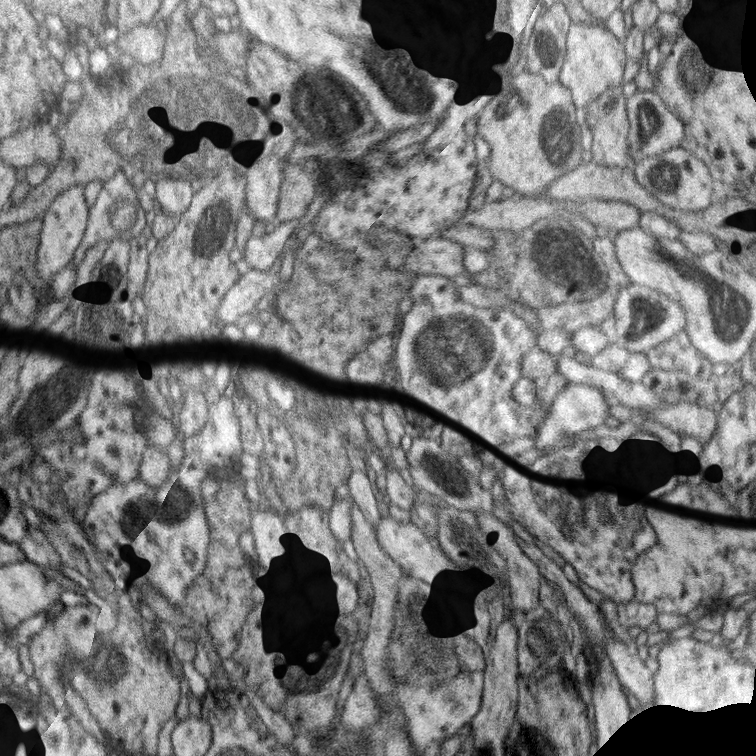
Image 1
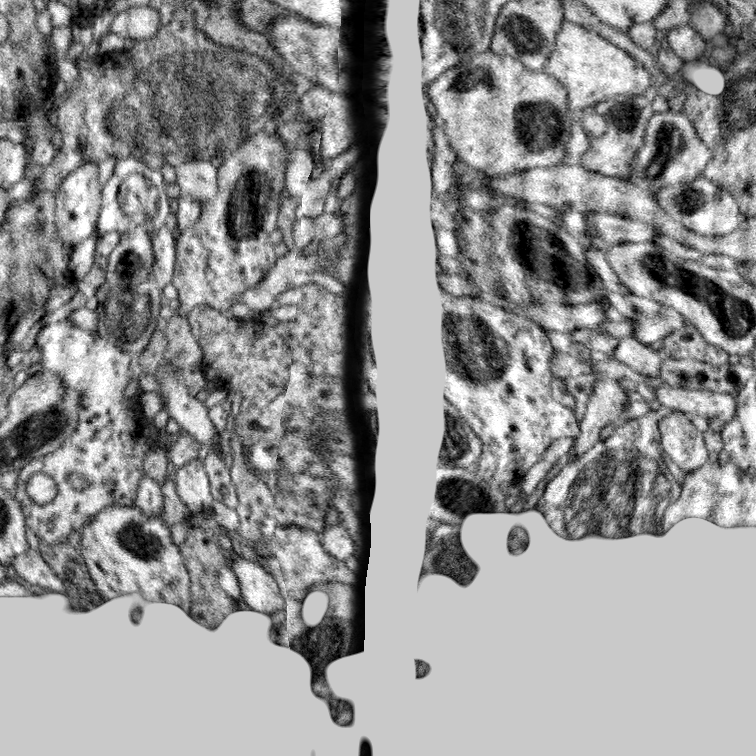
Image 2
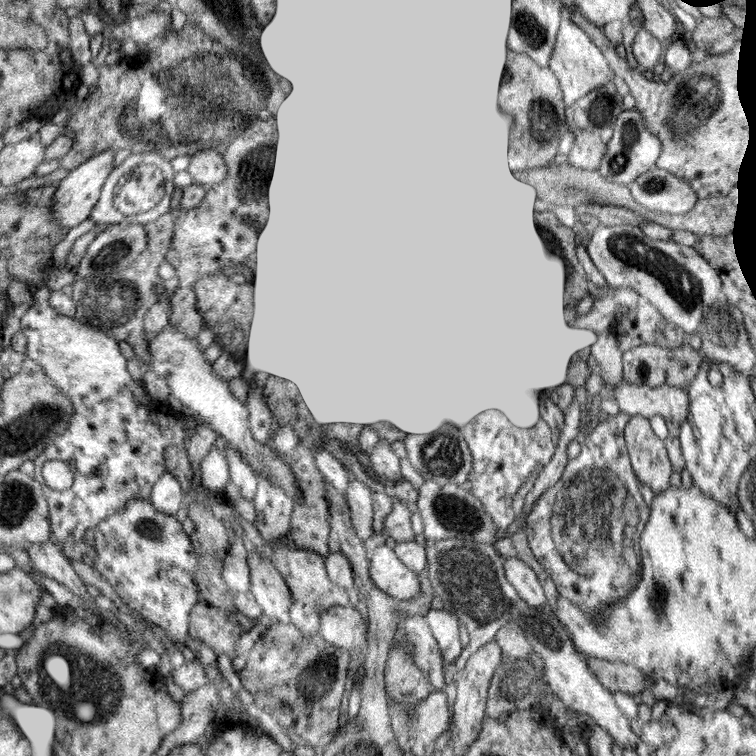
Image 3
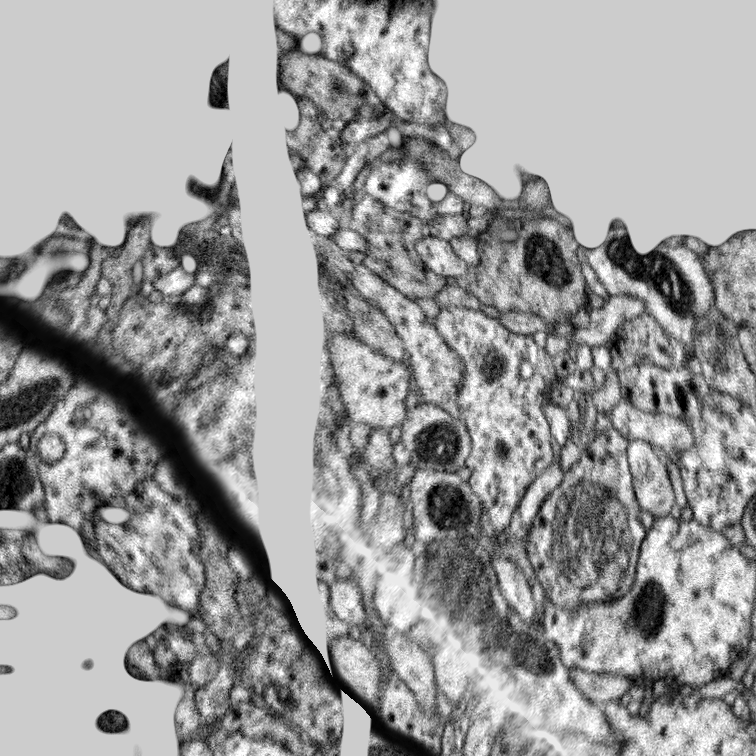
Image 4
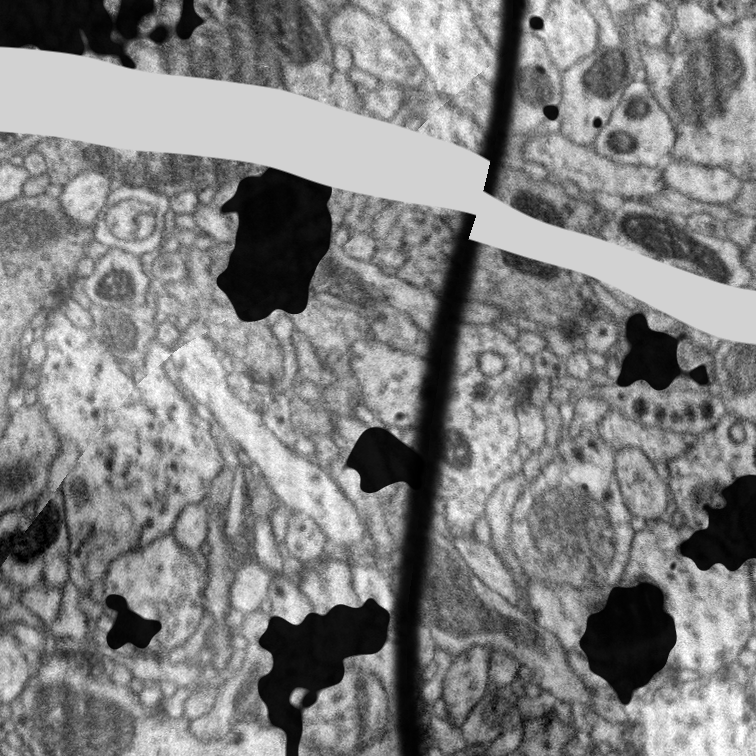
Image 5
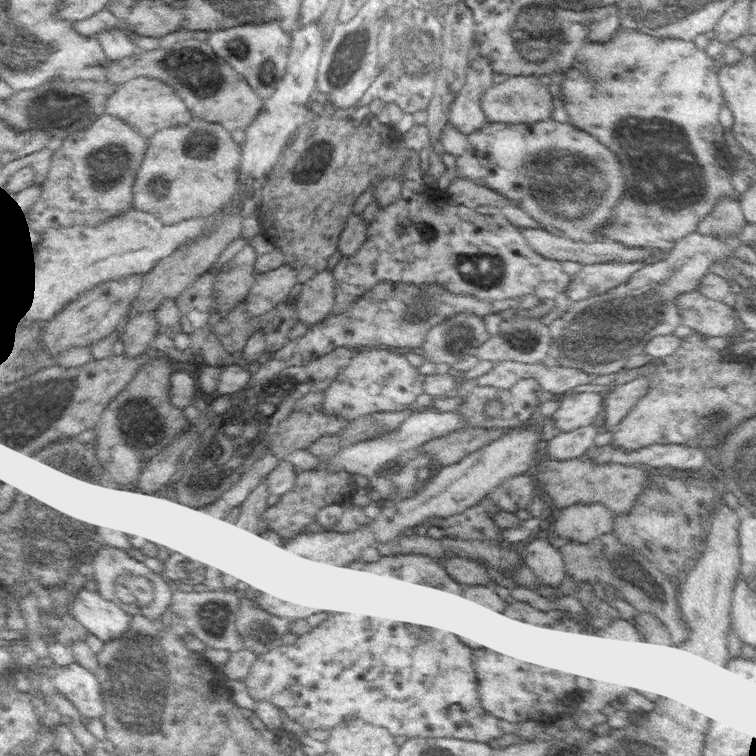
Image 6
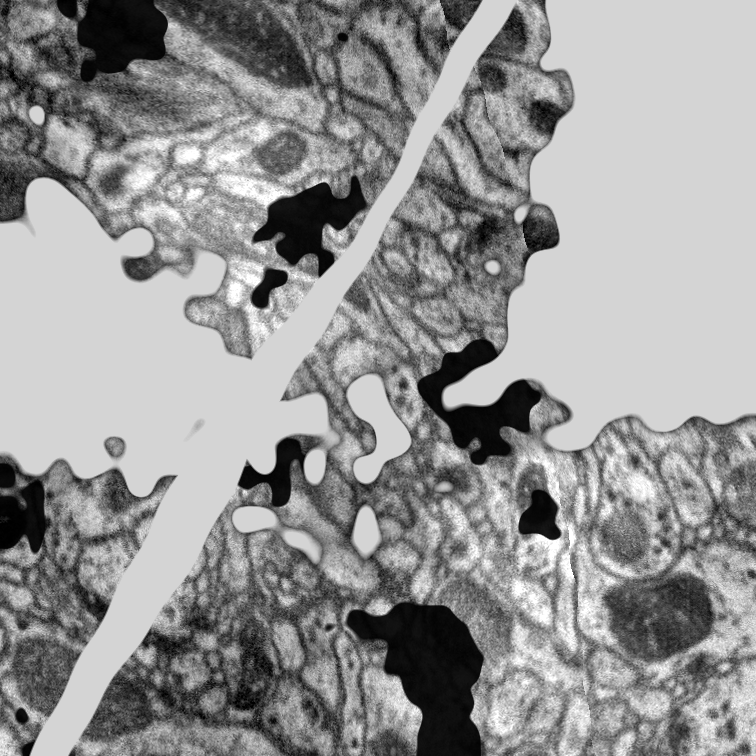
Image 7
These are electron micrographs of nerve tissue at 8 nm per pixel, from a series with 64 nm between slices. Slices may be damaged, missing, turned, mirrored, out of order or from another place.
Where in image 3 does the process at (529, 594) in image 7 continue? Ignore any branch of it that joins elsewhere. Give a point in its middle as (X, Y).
(519, 574)

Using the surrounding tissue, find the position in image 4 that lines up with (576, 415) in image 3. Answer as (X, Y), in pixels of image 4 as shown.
(576, 420)

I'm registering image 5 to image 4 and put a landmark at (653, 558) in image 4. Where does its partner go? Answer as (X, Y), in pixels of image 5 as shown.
(644, 554)

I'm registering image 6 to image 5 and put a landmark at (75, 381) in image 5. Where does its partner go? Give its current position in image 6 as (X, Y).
(302, 687)

